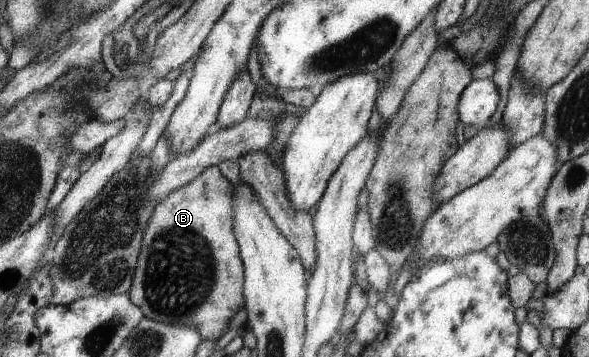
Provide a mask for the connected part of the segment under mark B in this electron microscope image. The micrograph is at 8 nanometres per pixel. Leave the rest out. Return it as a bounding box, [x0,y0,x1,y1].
[127,166,247,341]

